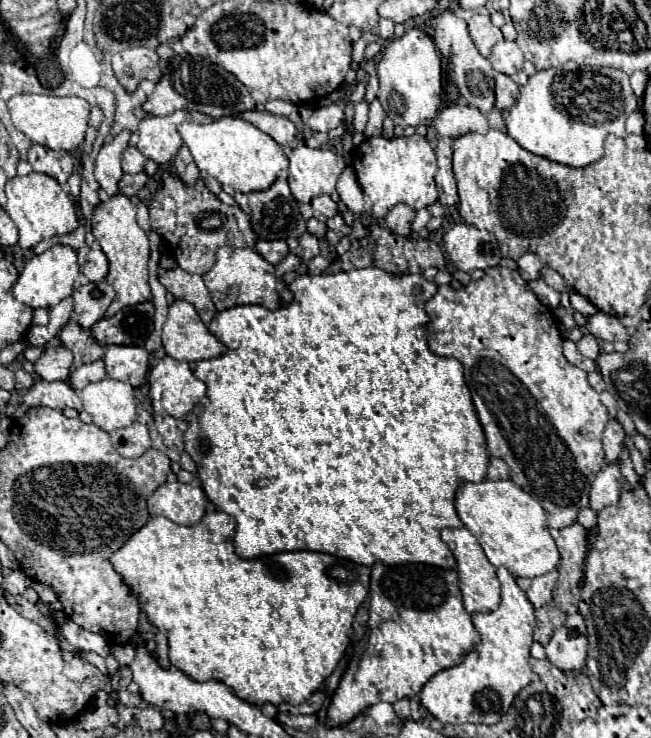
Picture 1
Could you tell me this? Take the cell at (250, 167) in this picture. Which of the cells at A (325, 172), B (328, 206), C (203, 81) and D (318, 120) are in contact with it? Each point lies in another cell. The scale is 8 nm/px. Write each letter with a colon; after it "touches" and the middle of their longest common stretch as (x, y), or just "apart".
A: touches (288, 163)
B: apart
C: touches (227, 116)
D: apart

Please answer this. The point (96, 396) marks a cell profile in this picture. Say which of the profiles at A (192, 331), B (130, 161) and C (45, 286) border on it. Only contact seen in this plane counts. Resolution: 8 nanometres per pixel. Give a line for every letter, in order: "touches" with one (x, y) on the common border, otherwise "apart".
A: apart
B: apart
C: apart

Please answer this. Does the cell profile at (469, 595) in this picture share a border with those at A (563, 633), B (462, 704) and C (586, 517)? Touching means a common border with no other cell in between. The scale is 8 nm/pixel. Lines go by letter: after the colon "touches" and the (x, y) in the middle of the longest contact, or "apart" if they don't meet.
A: apart
B: touches (499, 596)
C: apart

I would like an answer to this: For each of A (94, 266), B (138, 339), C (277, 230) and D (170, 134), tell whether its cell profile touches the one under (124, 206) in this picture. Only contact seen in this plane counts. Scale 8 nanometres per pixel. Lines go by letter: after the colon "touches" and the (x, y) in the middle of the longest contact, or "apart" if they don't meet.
A: touches (106, 257)
B: touches (137, 303)
C: apart
D: apart

